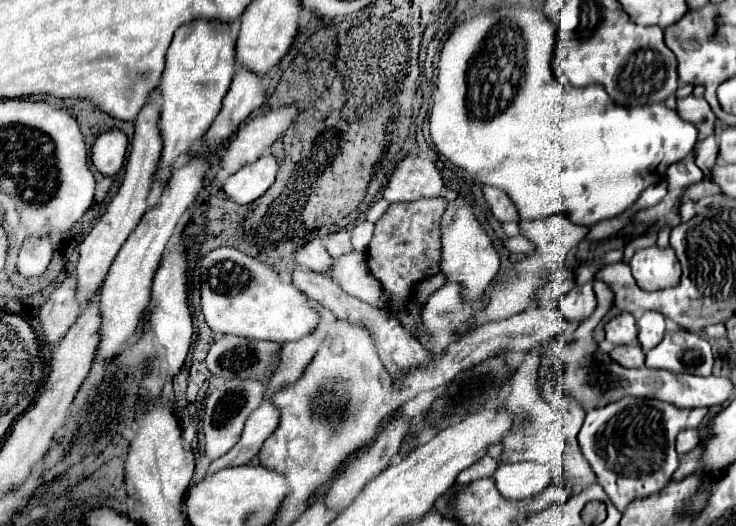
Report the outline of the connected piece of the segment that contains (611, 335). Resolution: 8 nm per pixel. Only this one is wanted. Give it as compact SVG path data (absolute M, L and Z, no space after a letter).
M621 312L617 316L613 316L607 324L605 324L605 338L611 344L629 344L631 340L637 338L637 326L635 326L635 318L627 312Z

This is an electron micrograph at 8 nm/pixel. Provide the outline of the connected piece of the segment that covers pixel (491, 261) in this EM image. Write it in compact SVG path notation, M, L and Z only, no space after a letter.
M463 198L455 202L451 202L451 206L445 210L443 222L441 222L441 274L445 276L447 282L461 284L461 298L465 302L477 302L481 300L485 288L489 286L489 282L495 278L499 270L499 256L489 236L475 220L471 206Z

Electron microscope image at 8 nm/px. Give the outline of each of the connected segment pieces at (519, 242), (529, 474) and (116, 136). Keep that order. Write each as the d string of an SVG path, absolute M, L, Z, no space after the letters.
M513 236L513 238L507 238L505 240L505 248L509 252L521 252L521 254L531 254L533 252L533 244L523 238L523 236Z
M513 462L499 464L493 480L503 498L527 500L549 486L551 472L547 470L547 466L537 462Z
M121 130L103 132L93 148L91 148L91 162L103 176L115 176L125 162L127 152L127 136Z

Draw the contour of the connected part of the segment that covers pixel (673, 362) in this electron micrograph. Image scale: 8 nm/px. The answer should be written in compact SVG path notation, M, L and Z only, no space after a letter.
M667 330L659 346L645 352L647 368L663 368L675 374L695 374L709 376L713 368L711 344L687 330Z

